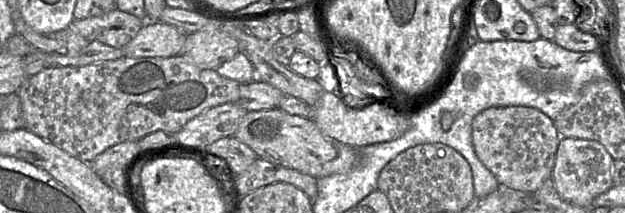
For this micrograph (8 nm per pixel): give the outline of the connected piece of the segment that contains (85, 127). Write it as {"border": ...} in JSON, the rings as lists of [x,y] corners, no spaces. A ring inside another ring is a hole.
{"border":[[[185,55],[173,57],[122,57],[86,66],[50,66],[32,75],[16,94],[21,102],[23,128],[51,142],[69,155],[91,163],[106,149],[144,136],[164,131],[178,132],[202,111],[224,103],[236,103],[240,96],[236,80],[221,76],[214,69],[202,69]]]}

